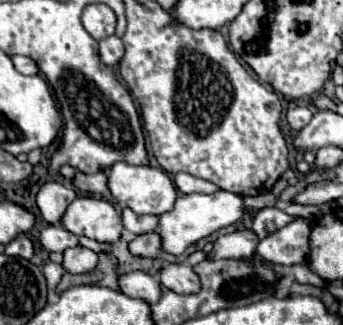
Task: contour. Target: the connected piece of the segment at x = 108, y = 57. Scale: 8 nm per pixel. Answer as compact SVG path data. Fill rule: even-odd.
M109 36L109 38L105 38L105 40L99 42L99 56L109 66L117 66L119 60L123 58L123 54L125 54L125 48L123 48L121 38Z

